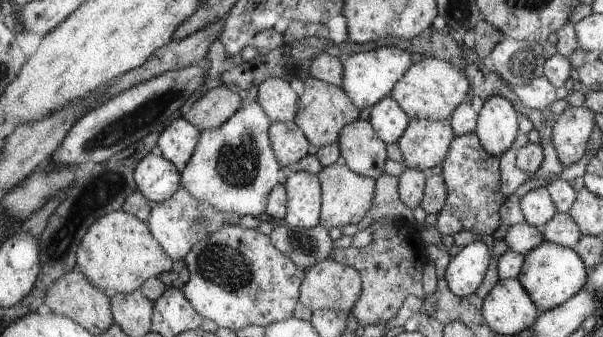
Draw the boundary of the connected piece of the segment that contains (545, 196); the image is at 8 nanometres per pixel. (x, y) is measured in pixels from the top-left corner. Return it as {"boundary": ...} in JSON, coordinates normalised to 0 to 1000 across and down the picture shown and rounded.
{"boundary":[[[896,555],[876,570],[862,596],[871,659],[892,677],[897,688],[905,662],[924,632],[915,585],[905,555]]]}

